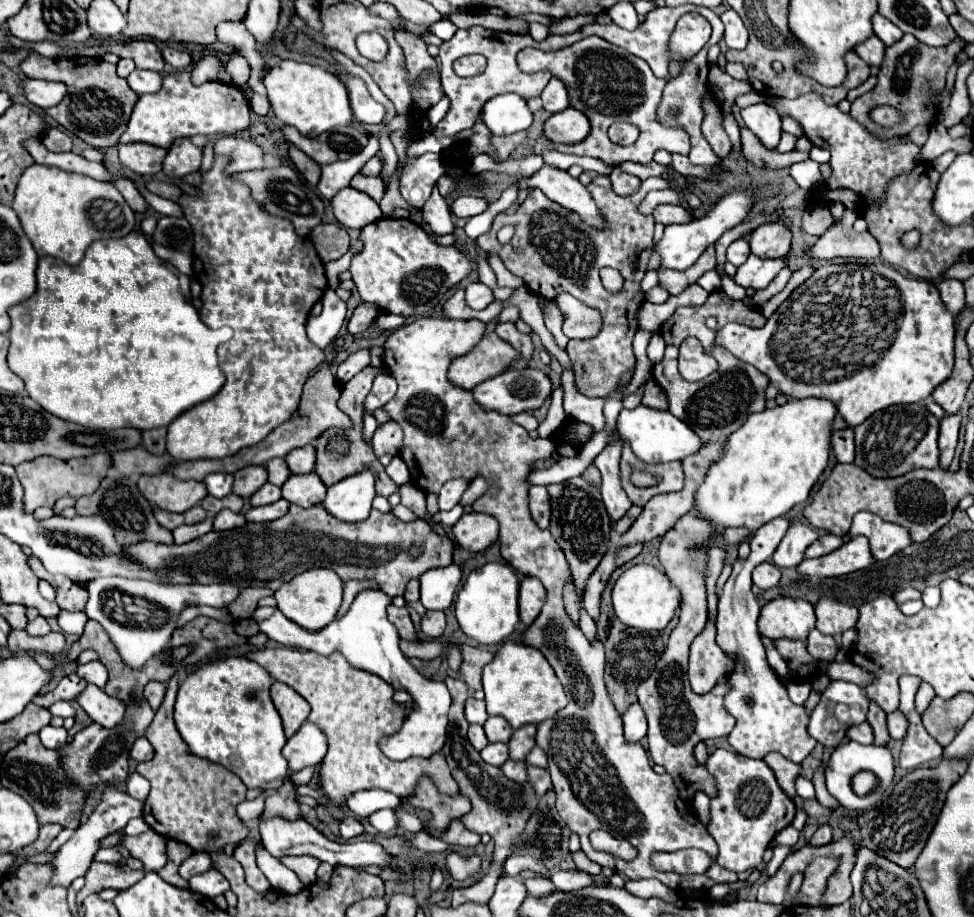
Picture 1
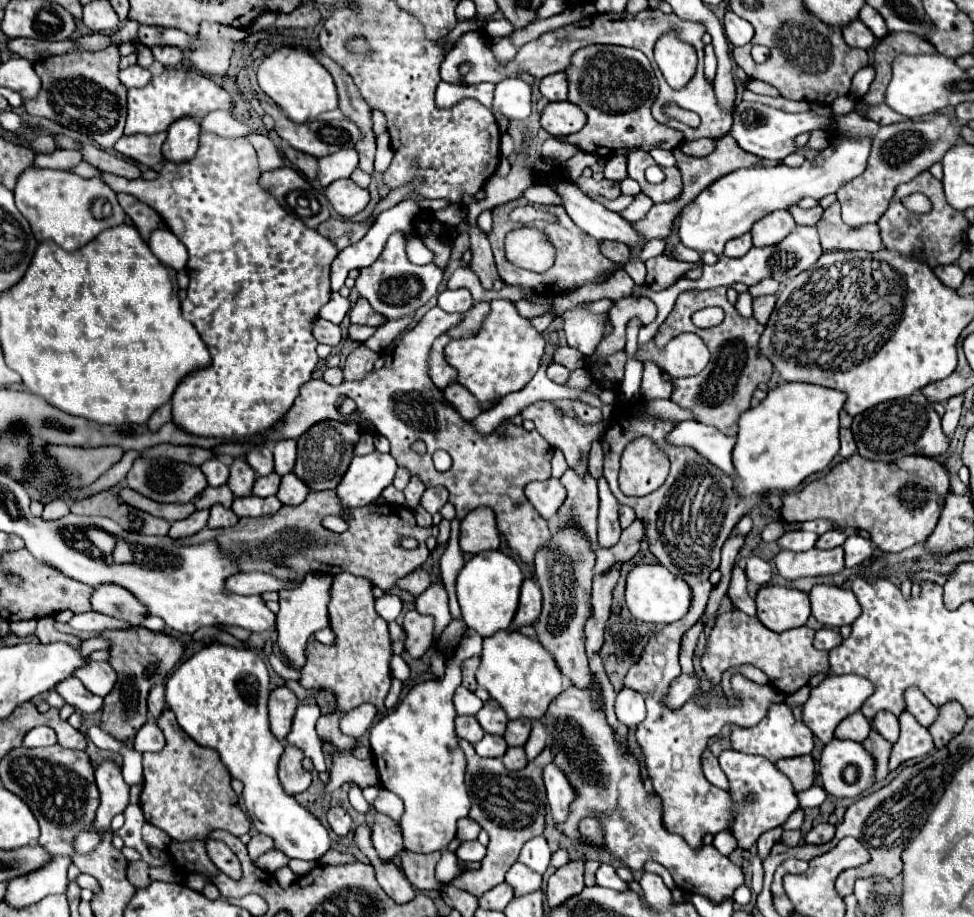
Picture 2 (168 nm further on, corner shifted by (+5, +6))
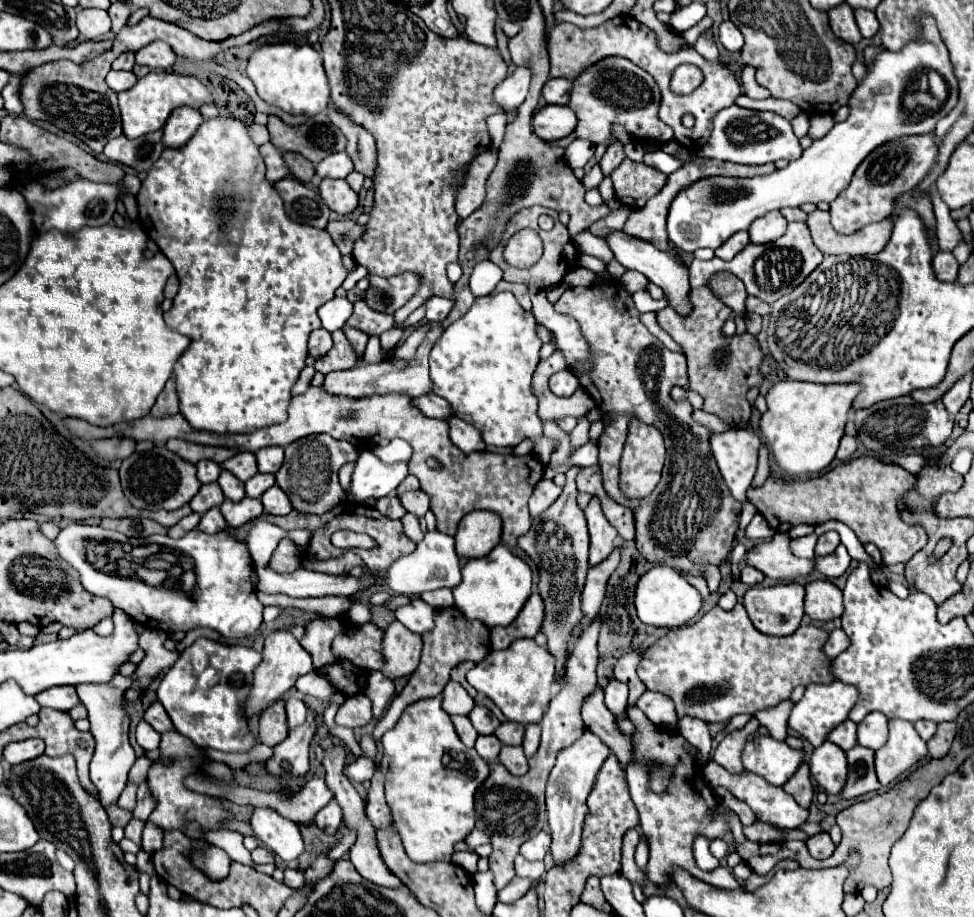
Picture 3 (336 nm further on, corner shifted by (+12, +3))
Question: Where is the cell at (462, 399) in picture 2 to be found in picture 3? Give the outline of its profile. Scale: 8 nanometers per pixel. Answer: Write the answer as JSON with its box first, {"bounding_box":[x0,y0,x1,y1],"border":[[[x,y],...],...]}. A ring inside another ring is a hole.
{"bounding_box":[412,393,452,419],"border":[[[428,393],[428,395],[422,395],[422,397],[416,397],[412,399],[412,405],[426,417],[432,417],[432,419],[448,419],[452,415],[452,411],[448,409],[448,403],[440,397],[436,397],[434,393]]]}

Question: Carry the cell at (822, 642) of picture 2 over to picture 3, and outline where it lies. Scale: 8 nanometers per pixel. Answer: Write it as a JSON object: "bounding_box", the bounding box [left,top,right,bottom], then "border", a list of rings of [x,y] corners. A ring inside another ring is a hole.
{"bounding_box":[824,629,850,657],"border":[[[834,629],[824,645],[824,651],[828,653],[828,657],[838,657],[842,651],[846,651],[850,647],[850,637],[842,631],[842,629]]]}

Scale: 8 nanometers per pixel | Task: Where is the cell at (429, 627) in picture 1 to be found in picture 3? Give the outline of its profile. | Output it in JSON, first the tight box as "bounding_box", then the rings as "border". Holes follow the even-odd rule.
{"bounding_box":[382,621,422,679],"border":[[[400,621],[390,623],[382,639],[384,677],[398,679],[410,675],[418,667],[420,651],[422,651],[422,637],[418,633],[412,633],[404,625],[400,625]]]}

